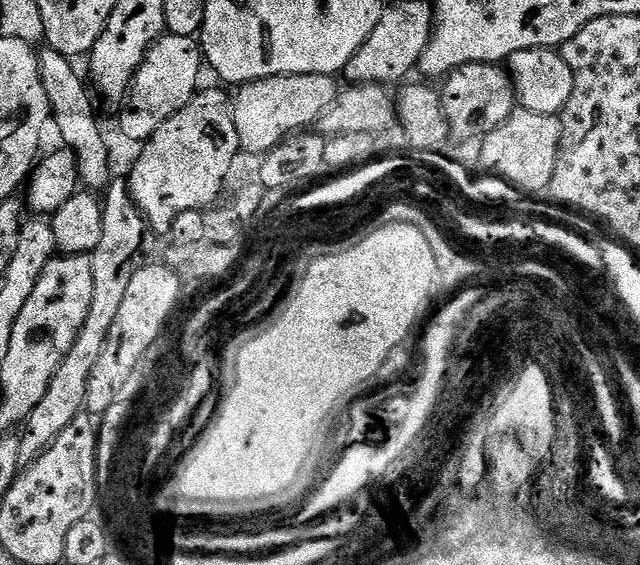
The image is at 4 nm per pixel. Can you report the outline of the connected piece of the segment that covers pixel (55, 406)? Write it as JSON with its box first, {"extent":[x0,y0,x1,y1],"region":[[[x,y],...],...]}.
{"extent":[18,177,154,464],"region":[[[124,177],[113,178],[102,195],[104,212],[102,213],[102,241],[98,241],[98,249],[90,253],[94,269],[94,297],[90,301],[90,313],[86,313],[86,321],[66,353],[62,365],[58,365],[58,373],[50,380],[50,389],[46,389],[46,397],[34,405],[28,422],[23,428],[24,435],[19,436],[20,448],[18,457],[21,464],[32,463],[42,452],[54,442],[58,433],[74,421],[85,410],[88,398],[86,389],[90,385],[90,373],[94,373],[94,365],[98,365],[102,357],[102,349],[106,349],[106,337],[110,337],[110,325],[118,318],[118,309],[126,298],[126,288],[138,273],[138,269],[149,262],[152,251],[154,232],[148,226],[144,215],[132,200],[128,192],[128,181]]]}

